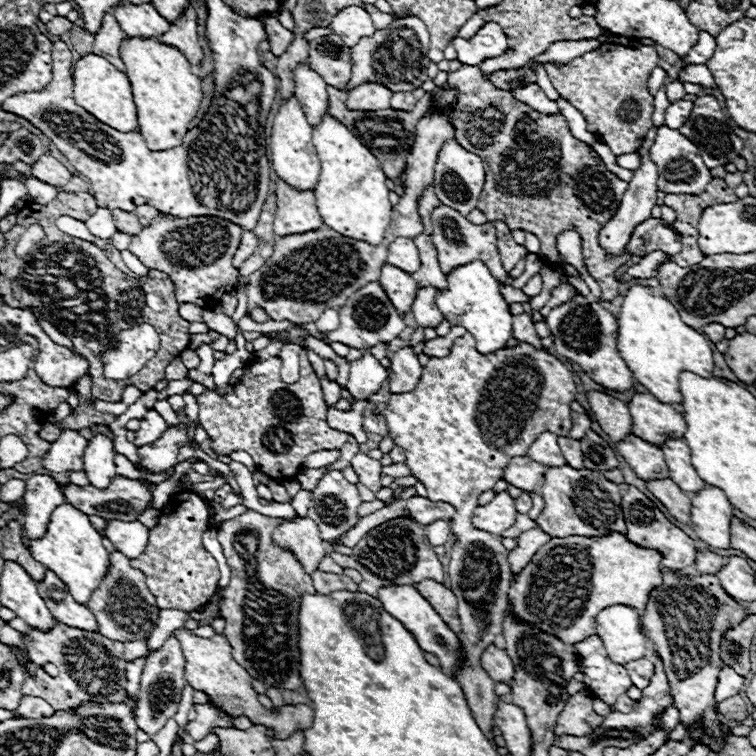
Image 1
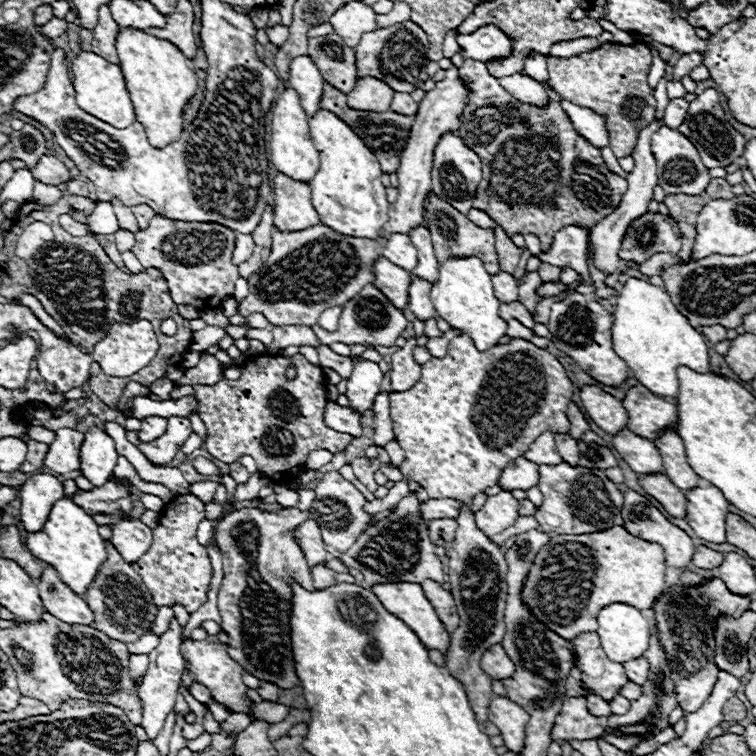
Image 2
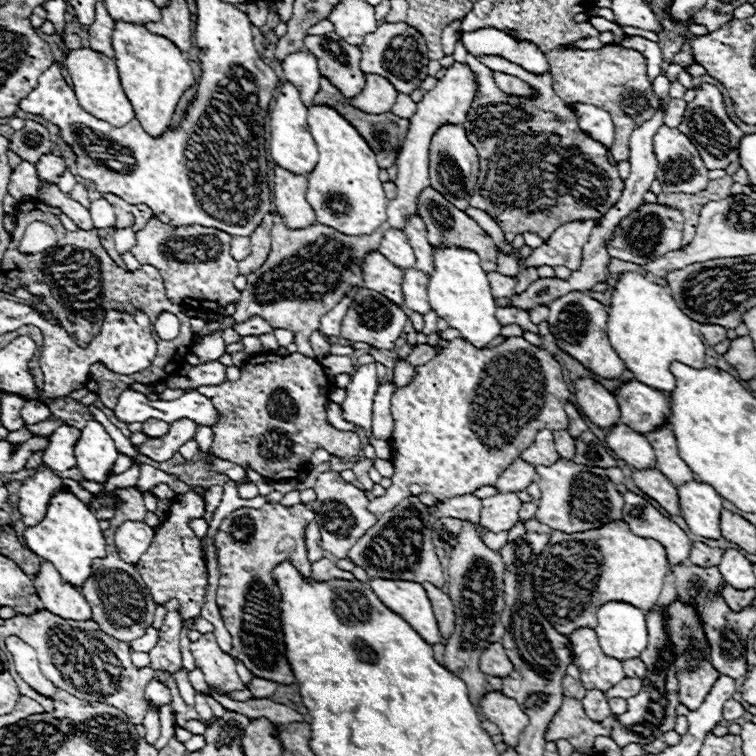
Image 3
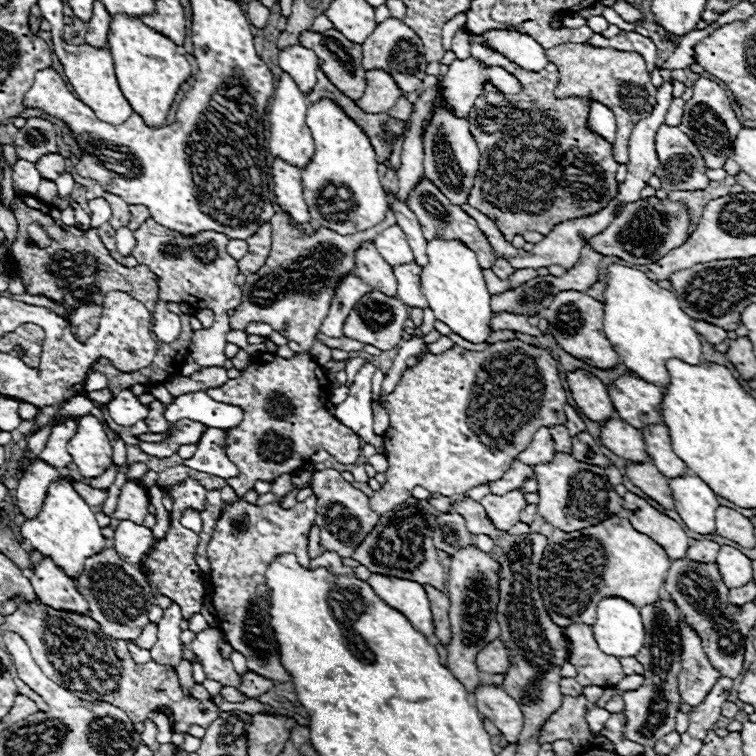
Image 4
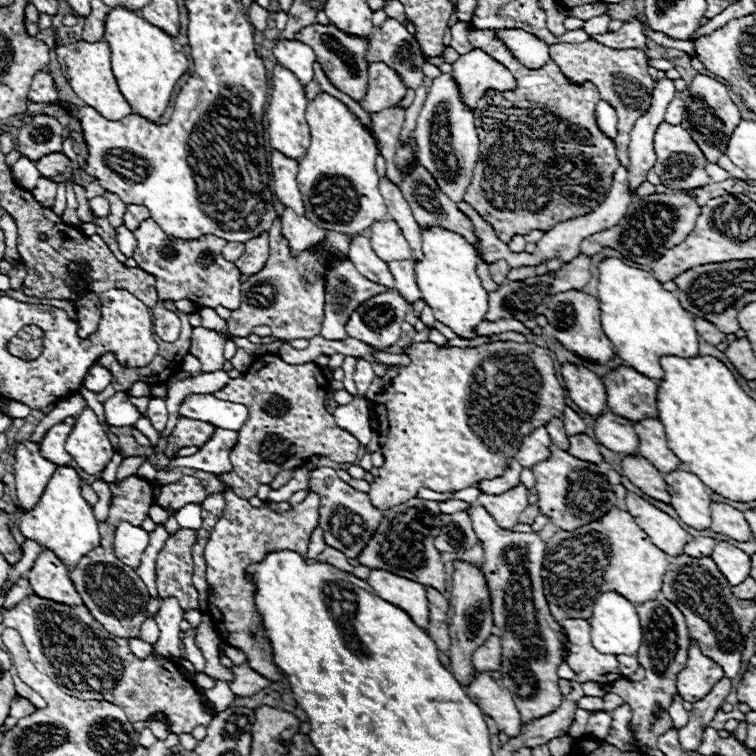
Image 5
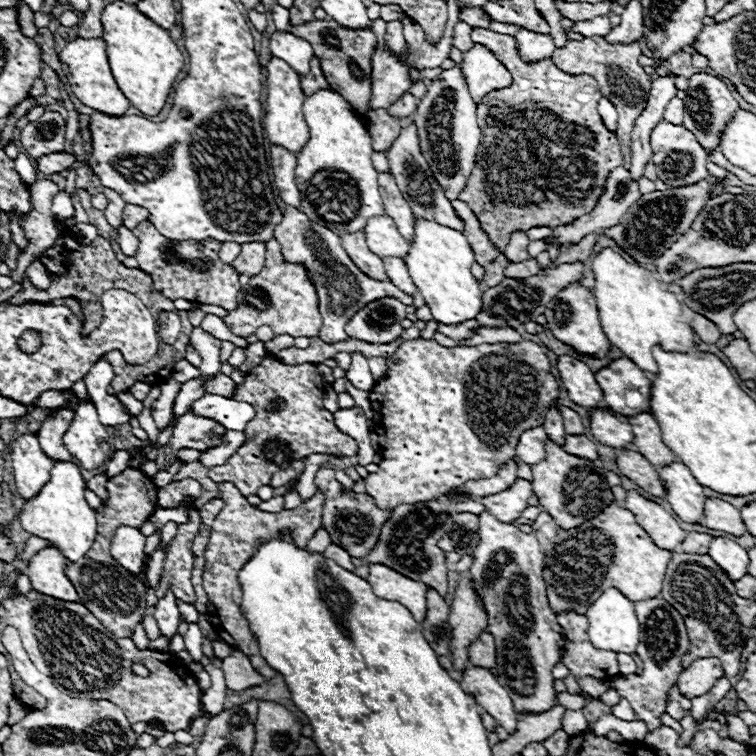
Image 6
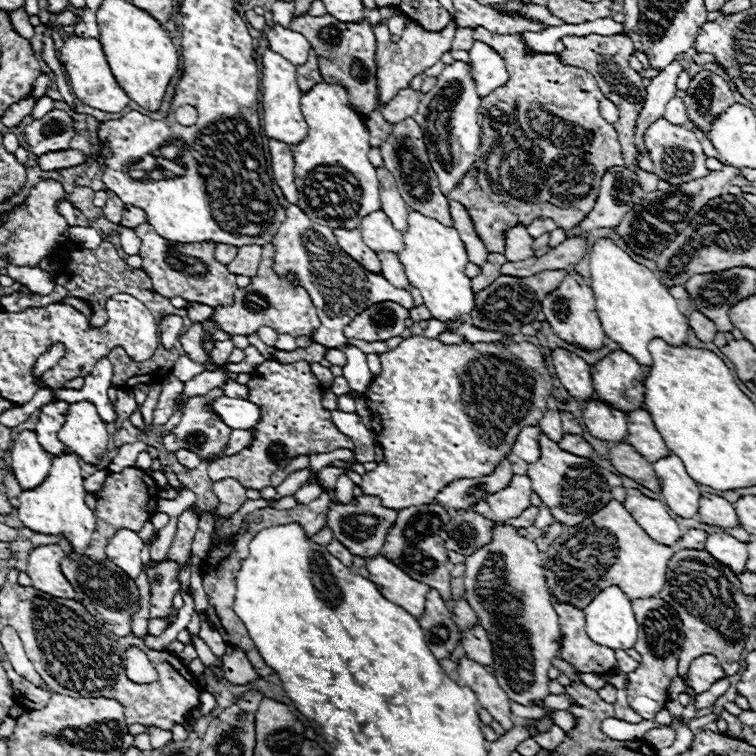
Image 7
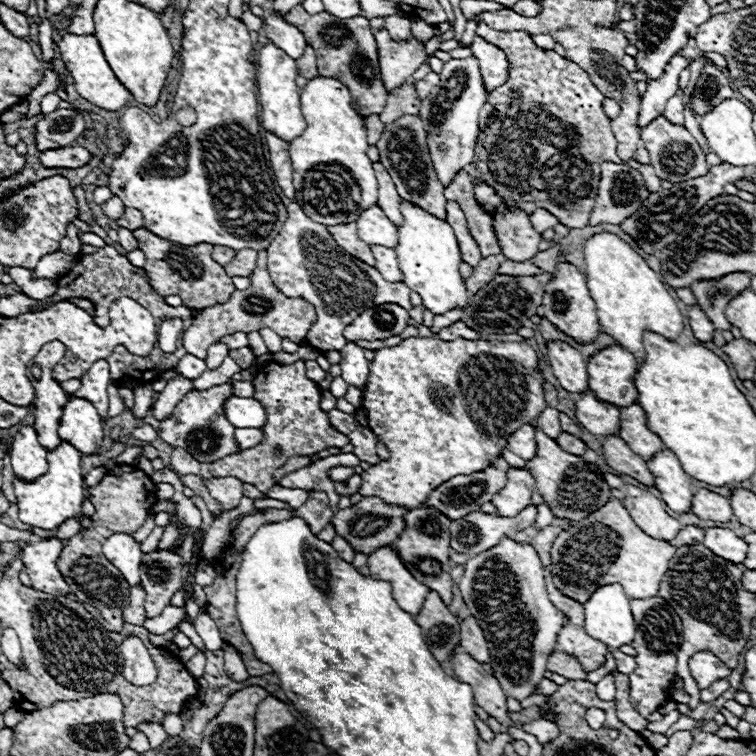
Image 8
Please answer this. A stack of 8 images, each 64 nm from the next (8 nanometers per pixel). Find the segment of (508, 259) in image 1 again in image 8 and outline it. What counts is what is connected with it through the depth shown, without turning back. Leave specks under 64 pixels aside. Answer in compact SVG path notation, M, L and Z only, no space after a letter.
M494 254L494 256L482 258L480 264L474 268L472 276L466 278L466 292L470 296L476 294L476 290L480 290L480 286L484 286L484 282L488 282L488 278L496 276L496 268L500 266L500 262L506 262L504 254Z

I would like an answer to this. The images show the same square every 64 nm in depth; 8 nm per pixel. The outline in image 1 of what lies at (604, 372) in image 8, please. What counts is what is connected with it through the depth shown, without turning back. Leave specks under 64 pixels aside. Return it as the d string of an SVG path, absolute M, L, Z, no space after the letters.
M634 392L628 402L632 414L632 434L660 446L668 438L682 438L686 424L672 404L656 400L650 392Z

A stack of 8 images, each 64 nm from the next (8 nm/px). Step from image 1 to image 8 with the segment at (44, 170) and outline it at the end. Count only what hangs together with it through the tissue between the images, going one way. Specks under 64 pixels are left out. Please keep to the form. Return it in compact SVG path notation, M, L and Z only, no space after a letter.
M66 146L66 148L54 148L44 150L40 154L40 162L46 168L82 168L90 162L92 154L82 146Z

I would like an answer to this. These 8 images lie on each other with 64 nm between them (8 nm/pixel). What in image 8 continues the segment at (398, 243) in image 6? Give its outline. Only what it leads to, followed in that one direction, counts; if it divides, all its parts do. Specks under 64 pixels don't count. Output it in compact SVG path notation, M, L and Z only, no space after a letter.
M370 206L360 214L360 218L356 220L356 230L366 244L382 244L388 248L396 246L396 226L378 206Z

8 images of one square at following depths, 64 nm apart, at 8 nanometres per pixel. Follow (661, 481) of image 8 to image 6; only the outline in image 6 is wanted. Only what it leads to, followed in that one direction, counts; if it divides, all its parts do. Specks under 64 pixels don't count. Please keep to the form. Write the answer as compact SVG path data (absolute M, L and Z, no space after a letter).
M672 462L668 466L656 468L664 488L666 500L670 502L672 510L684 522L700 522L704 518L704 488L702 484L692 478L690 470L682 462Z

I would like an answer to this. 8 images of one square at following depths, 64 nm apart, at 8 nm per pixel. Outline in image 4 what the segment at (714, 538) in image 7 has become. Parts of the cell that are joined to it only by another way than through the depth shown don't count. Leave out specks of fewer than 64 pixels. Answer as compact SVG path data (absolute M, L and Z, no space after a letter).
M726 544L720 546L718 556L716 556L716 564L718 564L718 570L720 570L728 588L744 586L746 582L752 580L750 558L746 558L740 550L736 550L732 546L726 546Z

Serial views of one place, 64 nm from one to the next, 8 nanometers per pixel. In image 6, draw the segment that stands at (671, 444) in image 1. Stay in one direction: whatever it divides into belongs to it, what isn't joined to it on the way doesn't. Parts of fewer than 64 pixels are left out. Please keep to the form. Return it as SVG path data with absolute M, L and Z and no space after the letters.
M648 412L636 414L636 416L628 416L634 440L632 446L644 456L648 458L648 462L652 462L654 466L662 466L668 462L678 460L672 450L662 442L662 432L660 426L656 422L656 418Z

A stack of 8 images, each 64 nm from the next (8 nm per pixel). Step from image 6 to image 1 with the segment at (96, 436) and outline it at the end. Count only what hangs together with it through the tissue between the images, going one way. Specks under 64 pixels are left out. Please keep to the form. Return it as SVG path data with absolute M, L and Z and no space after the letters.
M96 434L92 440L88 440L88 446L84 450L84 472L92 486L104 488L110 484L110 480L116 476L114 458L116 452L108 436Z

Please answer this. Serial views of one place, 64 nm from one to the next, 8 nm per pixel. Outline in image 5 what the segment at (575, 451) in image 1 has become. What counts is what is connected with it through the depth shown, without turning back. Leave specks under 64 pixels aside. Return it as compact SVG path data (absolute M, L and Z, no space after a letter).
M552 418L552 420L546 424L546 430L548 430L552 442L554 442L556 446L560 446L560 450L568 450L568 446L570 446L570 444L568 444L568 434L566 434L564 424L562 424L560 418Z

